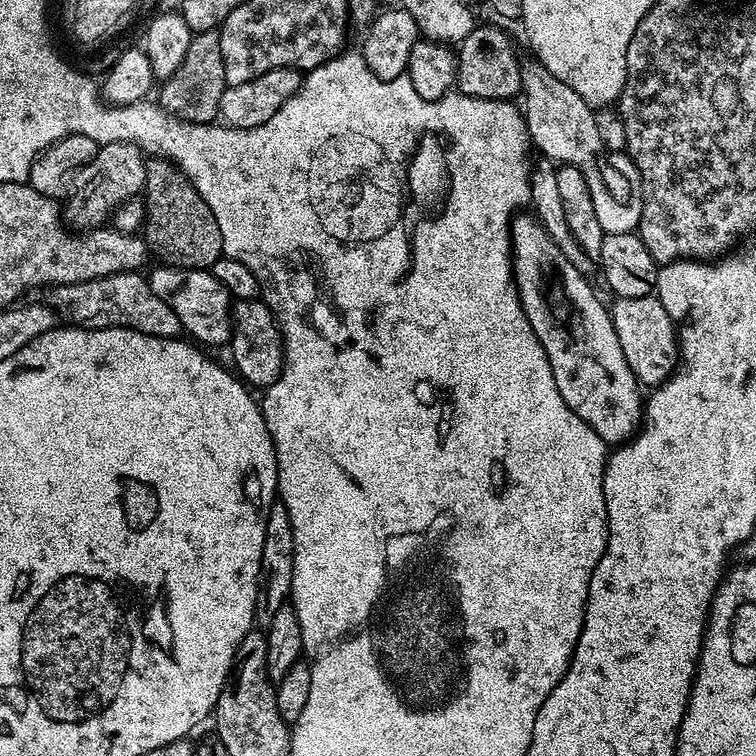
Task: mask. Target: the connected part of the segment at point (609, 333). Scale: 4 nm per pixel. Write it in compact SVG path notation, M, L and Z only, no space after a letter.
M518 214L512 220L512 278L520 295L520 305L534 330L538 334L538 342L546 350L546 358L550 362L550 370L554 370L554 382L558 386L558 394L562 394L562 402L598 434L609 446L619 446L640 431L641 421L638 419L636 395L642 391L636 376L626 362L626 354L622 354L622 346L618 343L618 334L614 330L611 311L596 297L596 292L588 282L589 277L578 271L574 262L554 246L550 234L540 225L540 221L532 214Z

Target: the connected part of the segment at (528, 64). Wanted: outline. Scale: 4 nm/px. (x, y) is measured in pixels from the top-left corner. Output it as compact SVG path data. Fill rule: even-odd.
M535 58L525 59L521 63L520 85L525 99L522 115L531 147L535 151L537 148L543 159L580 171L582 178L586 178L586 186L590 186L594 211L606 234L636 232L644 209L644 182L627 151L610 150L602 142L592 105L566 82L554 78L554 74L550 74L550 70L546 70L546 66Z

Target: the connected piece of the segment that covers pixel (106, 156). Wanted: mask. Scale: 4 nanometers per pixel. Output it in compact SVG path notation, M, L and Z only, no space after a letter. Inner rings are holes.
M103 143L95 158L72 178L70 195L62 208L67 223L76 230L93 230L105 225L121 204L135 199L143 191L146 164L143 152L132 144Z

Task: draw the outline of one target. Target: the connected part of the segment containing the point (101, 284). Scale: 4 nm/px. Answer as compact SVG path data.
M139 271L114 273L81 284L62 284L51 292L51 307L68 319L65 321L81 328L129 328L162 338L176 338L182 332L174 310L150 291L147 279Z

